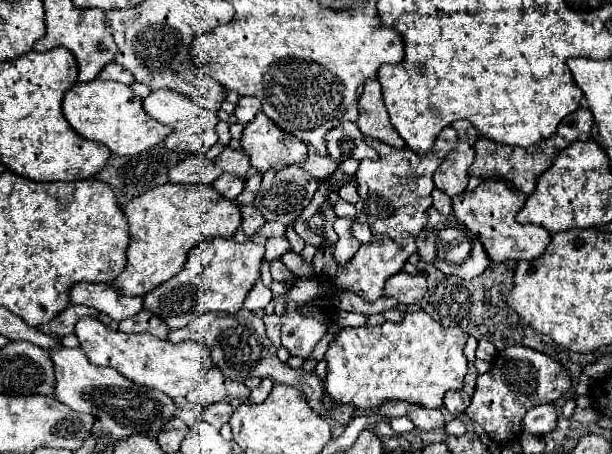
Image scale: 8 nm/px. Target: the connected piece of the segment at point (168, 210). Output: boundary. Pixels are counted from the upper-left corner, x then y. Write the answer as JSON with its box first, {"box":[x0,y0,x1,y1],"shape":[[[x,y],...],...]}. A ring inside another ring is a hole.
{"box":[112,183,242,297],"shape":[[[164,183],[134,197],[124,215],[130,225],[130,245],[126,251],[128,263],[124,273],[112,281],[124,295],[144,297],[164,281],[176,277],[190,249],[210,237],[232,239],[242,223],[242,215],[236,203],[222,197],[214,187],[206,185],[174,185]]]}

